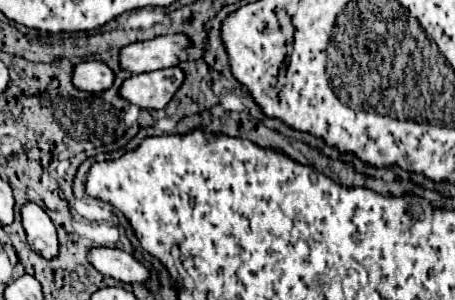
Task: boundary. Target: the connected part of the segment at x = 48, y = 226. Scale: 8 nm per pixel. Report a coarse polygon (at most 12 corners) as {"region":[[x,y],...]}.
{"region":[[21,206],[29,246],[51,260],[59,254],[55,226],[41,206]]}

